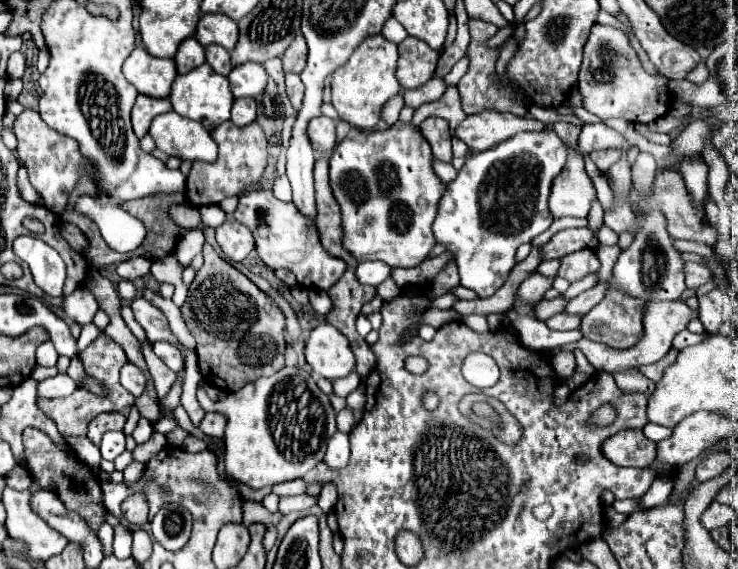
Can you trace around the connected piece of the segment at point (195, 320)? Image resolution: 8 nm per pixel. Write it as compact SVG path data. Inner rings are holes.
M204 244L204 264L196 272L194 282L188 288L188 298L182 306L182 318L196 338L198 346L198 364L202 378L216 388L222 388L226 392L238 392L242 386L262 378L272 376L284 366L284 314L280 308L264 294L260 292L242 272L238 272L234 266L224 262L210 244Z

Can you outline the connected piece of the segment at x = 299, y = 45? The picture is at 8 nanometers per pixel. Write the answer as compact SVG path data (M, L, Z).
M298 34L292 44L288 46L282 62L284 62L284 72L294 72L300 74L306 66L306 56L308 56L308 48L306 48L306 40L302 34Z

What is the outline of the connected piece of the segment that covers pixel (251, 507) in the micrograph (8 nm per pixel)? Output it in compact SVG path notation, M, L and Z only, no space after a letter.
M244 500L242 509L243 520L240 524L246 524L246 530L248 530L250 522L272 522L272 526L274 526L280 520L280 514L274 514L274 518L272 518L262 503Z

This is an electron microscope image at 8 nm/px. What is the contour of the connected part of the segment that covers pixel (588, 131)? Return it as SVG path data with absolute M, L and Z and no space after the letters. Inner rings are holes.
M584 124L582 132L578 136L578 144L576 150L580 156L590 154L592 150L602 150L602 148L630 148L630 144L624 140L622 134L618 134L616 130L608 128L606 124Z

